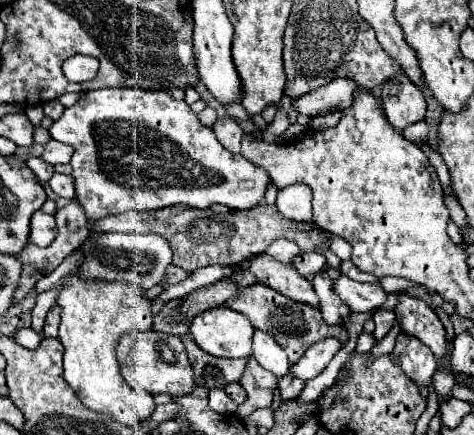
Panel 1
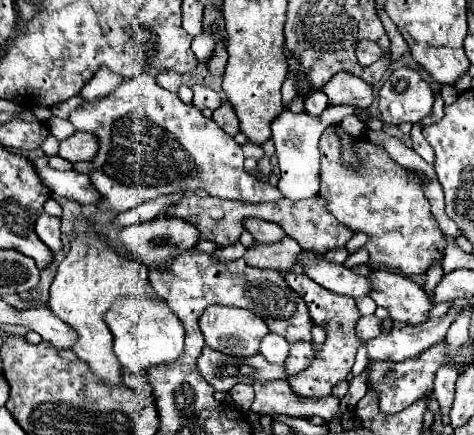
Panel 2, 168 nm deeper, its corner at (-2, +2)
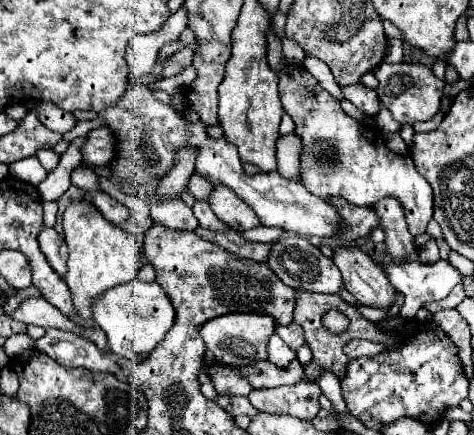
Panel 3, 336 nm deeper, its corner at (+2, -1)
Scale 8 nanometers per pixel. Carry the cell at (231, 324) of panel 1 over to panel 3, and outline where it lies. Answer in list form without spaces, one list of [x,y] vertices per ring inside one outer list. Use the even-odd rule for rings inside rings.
[[[227,313],[215,317],[201,327],[201,337],[213,357],[221,363],[231,365],[251,365],[255,361],[267,359],[267,339],[275,331],[275,319],[265,313]]]

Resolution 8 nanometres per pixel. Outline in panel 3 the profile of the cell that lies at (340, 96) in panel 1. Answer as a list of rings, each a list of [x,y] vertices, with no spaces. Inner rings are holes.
[[[357,83],[357,85],[343,87],[341,91],[343,91],[343,97],[349,99],[365,115],[373,117],[379,111],[379,99],[377,99],[375,89],[369,89],[369,87],[363,87],[361,83]]]

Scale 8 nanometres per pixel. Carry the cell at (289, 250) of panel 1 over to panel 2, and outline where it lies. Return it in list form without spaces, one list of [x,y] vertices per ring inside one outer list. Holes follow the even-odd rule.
[[[243,218],[243,228],[257,240],[257,242],[277,242],[285,236],[283,228],[275,222],[267,222],[263,218]]]

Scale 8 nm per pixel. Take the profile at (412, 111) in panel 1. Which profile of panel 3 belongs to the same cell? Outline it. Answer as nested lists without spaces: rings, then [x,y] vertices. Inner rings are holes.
[[[381,63],[375,69],[375,77],[379,79],[377,95],[383,107],[387,107],[395,121],[401,125],[413,125],[415,121],[429,121],[439,105],[441,105],[441,93],[443,93],[443,81],[439,81],[433,71],[425,65],[415,63]]]

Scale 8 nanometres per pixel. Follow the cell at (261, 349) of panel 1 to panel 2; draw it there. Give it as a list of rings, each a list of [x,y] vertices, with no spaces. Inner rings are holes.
[[[269,332],[263,342],[261,342],[261,354],[275,364],[283,364],[287,358],[287,340],[281,338],[279,334]]]

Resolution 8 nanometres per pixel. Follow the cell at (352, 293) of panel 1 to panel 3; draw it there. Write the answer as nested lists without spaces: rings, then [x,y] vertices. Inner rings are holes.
[[[285,237],[279,239],[273,249],[271,249],[271,257],[267,261],[267,267],[289,287],[293,289],[305,289],[305,291],[313,291],[313,293],[339,293],[341,289],[345,289],[343,285],[343,277],[337,269],[337,265],[325,257],[319,247],[315,247],[309,239],[303,237]]]

